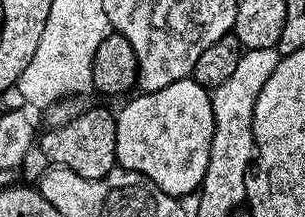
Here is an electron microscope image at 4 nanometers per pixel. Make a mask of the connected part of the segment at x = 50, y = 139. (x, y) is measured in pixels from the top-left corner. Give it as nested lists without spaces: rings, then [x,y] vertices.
[[[85,109],[74,112],[73,118],[62,125],[46,128],[46,133],[39,137],[39,149],[49,160],[50,166],[73,171],[83,179],[103,179],[103,175],[110,173],[112,169],[118,168],[117,163],[117,118],[114,110],[109,109]]]

